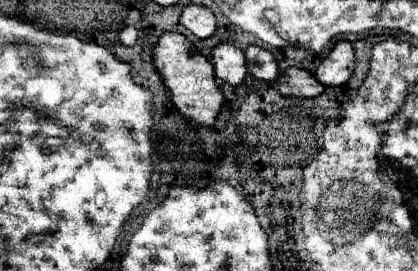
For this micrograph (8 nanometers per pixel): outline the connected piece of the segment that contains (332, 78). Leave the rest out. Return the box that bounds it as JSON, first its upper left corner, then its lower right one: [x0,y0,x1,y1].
[315,41,355,87]

